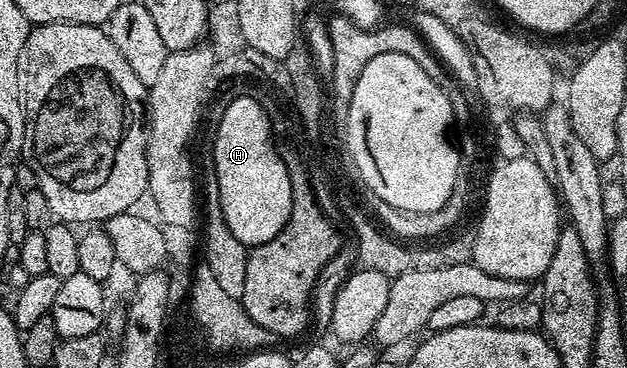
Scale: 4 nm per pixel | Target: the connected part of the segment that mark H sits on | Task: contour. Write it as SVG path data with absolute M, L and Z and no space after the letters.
M251 94L236 97L221 112L214 132L212 170L218 183L222 217L243 246L263 244L284 230L292 214L292 182L278 153L272 116Z

